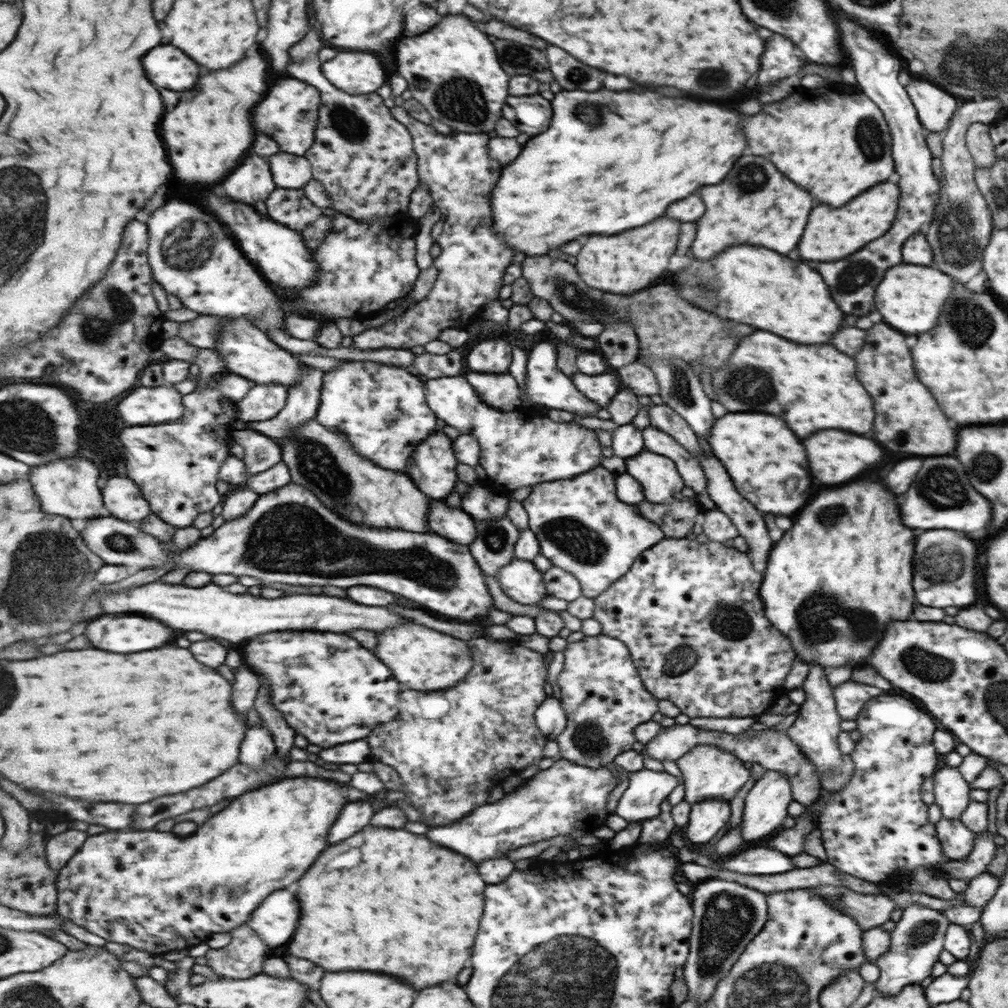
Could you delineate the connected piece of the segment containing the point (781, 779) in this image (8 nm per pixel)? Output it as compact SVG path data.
M766 770L748 790L743 802L740 836L745 842L757 842L767 840L769 836L775 836L775 832L781 828L783 818L787 816L785 808L791 802L791 791L787 782L787 776L777 771Z

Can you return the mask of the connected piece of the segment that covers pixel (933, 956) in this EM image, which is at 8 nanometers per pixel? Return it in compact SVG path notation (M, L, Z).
M910 902L903 908L895 928L889 932L889 948L877 957L874 964L879 970L875 980L877 995L892 995L905 985L917 985L929 976L931 966L937 962L941 944L944 944L943 932L947 929L947 917L932 907L921 906L919 902Z

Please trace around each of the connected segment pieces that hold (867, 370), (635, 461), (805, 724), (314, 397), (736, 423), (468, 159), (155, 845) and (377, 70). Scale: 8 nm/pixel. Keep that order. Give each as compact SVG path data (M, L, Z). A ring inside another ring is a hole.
M881 322L873 324L865 332L865 344L853 358L857 358L857 370L861 370L865 390L877 398L877 430L873 430L871 438L877 438L877 442L893 452L917 456L943 456L956 448L955 430L951 430L931 391L913 374L911 356L899 332Z
M642 451L625 458L624 465L625 473L641 485L644 500L650 503L667 503L684 486L676 465L659 454Z
M809 664L806 679L802 682L801 688L805 693L805 700L798 705L798 713L792 725L784 732L798 747L799 750L808 756L808 759L815 765L816 773L820 779L823 775L832 775L838 771L841 764L841 754L837 750L835 738L839 734L840 715L837 714L835 698L832 694L832 687L827 683L823 672L824 667Z
M307 365L303 382L295 384L288 390L285 408L271 420L263 422L245 422L245 428L256 430L279 440L292 437L293 430L307 425L320 410L320 400L325 372L317 367Z
M727 414L717 418L717 426L713 426L713 434L709 434L707 444L711 452L725 462L725 470L729 470L729 478L733 478L733 486L757 506L757 510L765 514L793 514L799 510L807 498L813 494L809 488L801 486L801 480L809 480L807 460L799 438L785 428L783 420L769 414ZM787 480L797 480L793 490L785 492Z
M394 106L392 114L411 131L418 154L420 182L429 187L434 203L444 214L444 229L435 242L441 248L441 254L434 260L439 274L435 286L421 302L403 310L404 313L401 316L389 320L383 328L367 330L361 336L355 336L355 348L363 348L363 350L377 350L377 348L405 348L405 350L409 350L417 344L429 344L429 342L437 340L439 334L443 332L443 330L425 330L425 328L463 329L465 326L468 327L470 323L483 321L484 316L481 312L495 298L499 298L499 288L503 288L505 270L514 263L515 258L515 248L505 244L505 240L499 234L495 234L495 230L493 230L491 194L493 194L503 170L497 160L489 158L487 146L492 138L489 138L487 133L469 134L453 131L448 135L440 134L433 126L415 120L401 106Z
M305 775L300 777L284 777L235 798L233 804L223 810L223 814L219 812L217 816L213 816L211 820L207 820L193 836L183 838L183 842L181 842L179 836L175 836L171 832L155 832L155 830L145 830L145 832L107 832L107 834L91 836L91 838L87 838L87 842L79 850L79 854L73 856L67 866L59 872L57 913L65 918L70 918L75 924L87 928L87 931L101 936L109 942L127 944L149 953L155 952L155 955L167 956L165 947L161 947L160 942L151 942L151 938L149 938L149 934L151 934L151 922L155 922L155 920L163 920L161 924L165 924L165 926L171 924L169 930L175 932L175 936L185 936L186 946L196 942L206 942L211 938L212 934L231 934L237 928L240 928L241 925L245 925L245 922L251 920L251 914L259 908L259 904L271 892L283 890L283 888L295 884L313 866L313 862L317 860L317 856L327 848L329 830L337 823L337 818L340 817L341 811L349 804L349 798L347 798L344 792L345 786L341 786L341 782L335 780L326 780Z
M341 52L323 64L323 74L352 95L375 93L388 82L379 60L367 52Z

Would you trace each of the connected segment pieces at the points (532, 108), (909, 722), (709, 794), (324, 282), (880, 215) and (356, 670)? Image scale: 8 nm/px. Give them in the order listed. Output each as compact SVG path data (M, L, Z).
M511 96L505 105L505 118L511 120L523 134L537 136L551 126L553 108L543 96Z
M874 696L863 703L854 721L860 738L848 754L853 763L851 776L840 791L821 793L827 802L817 817L817 829L825 848L825 863L841 873L876 884L896 882L901 871L914 872L921 867L933 870L937 876L937 866L949 861L935 834L936 828L927 820L928 805L923 804L919 796L921 783L932 776L937 764L937 754L931 746L931 734L935 732L933 717L905 698Z
M695 745L682 757L674 760L674 763L680 770L680 776L682 776L684 800L691 805L709 799L719 799L729 803L731 799L735 798L737 790L749 778L749 772L743 766L741 759L738 759L734 754L719 750L716 746Z
M337 213L333 216L332 231L323 242L312 249L319 267L317 282L295 296L297 308L327 318L355 318L367 306L385 310L387 304L400 302L413 290L420 277L414 240L419 225L407 215L360 221Z
M883 182L881 186L873 186L873 190L865 190L861 198L853 198L849 206L841 208L829 208L825 204L817 206L817 210L809 214L809 230L805 230L805 238L801 238L801 246L797 246L799 256L813 262L829 262L853 254L867 242L887 232L887 228L895 220L899 197L898 186L891 182Z
M291 630L291 632L269 632L263 634L261 638L251 638L245 641L243 646L238 646L239 650L243 650L245 663L253 666L253 670L257 674L265 674L261 678L269 681L272 691L273 704L284 714L284 719L296 730L298 734L305 737L309 743L316 744L323 749L355 742L355 740L366 739L377 728L377 725L383 725L386 722L391 722L397 718L399 714L399 694L401 694L401 684L395 680L396 675L387 668L387 664L383 664L373 652L369 652L367 648L363 648L355 638L347 636L347 634L335 634L335 632L311 632L311 630Z

